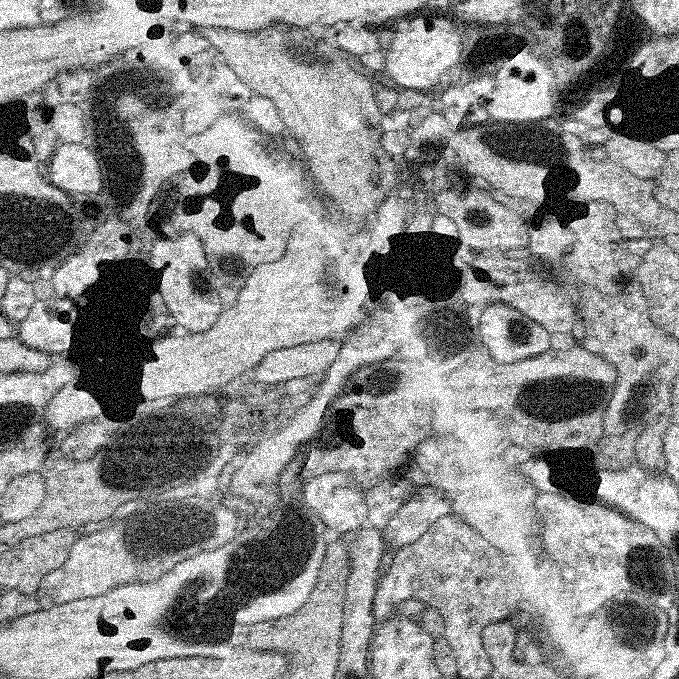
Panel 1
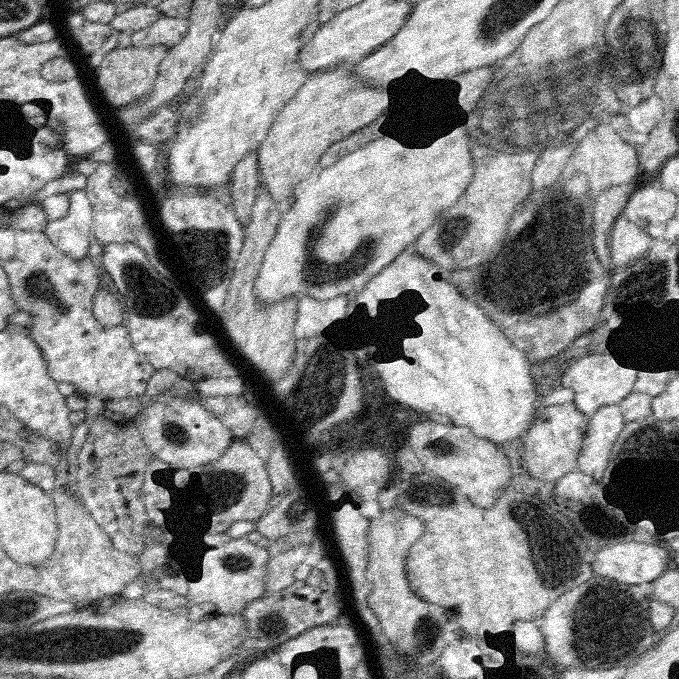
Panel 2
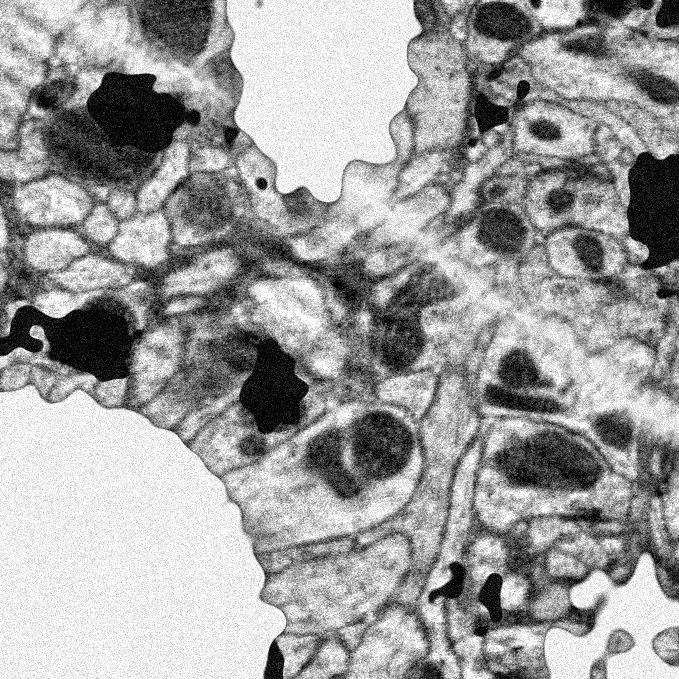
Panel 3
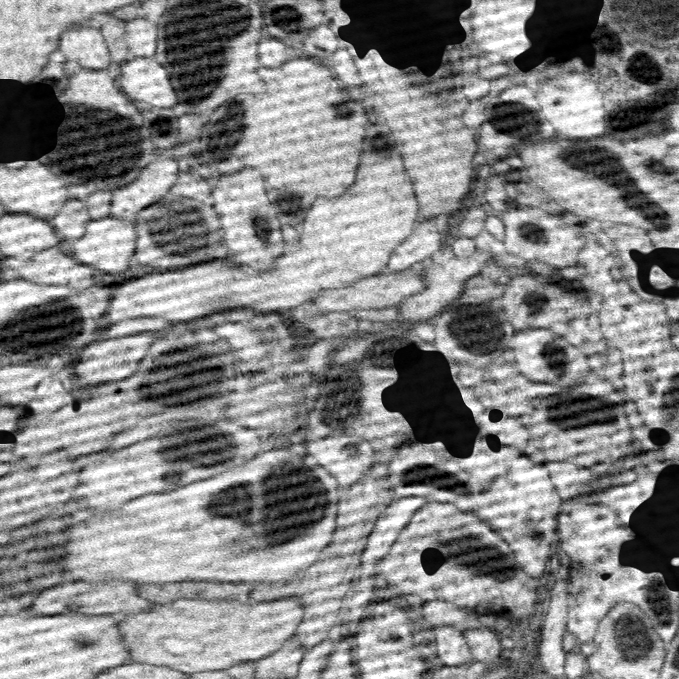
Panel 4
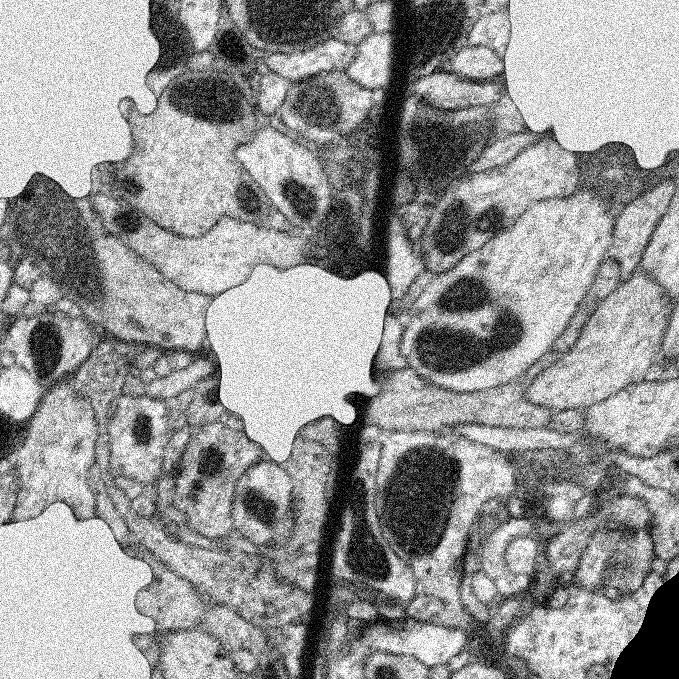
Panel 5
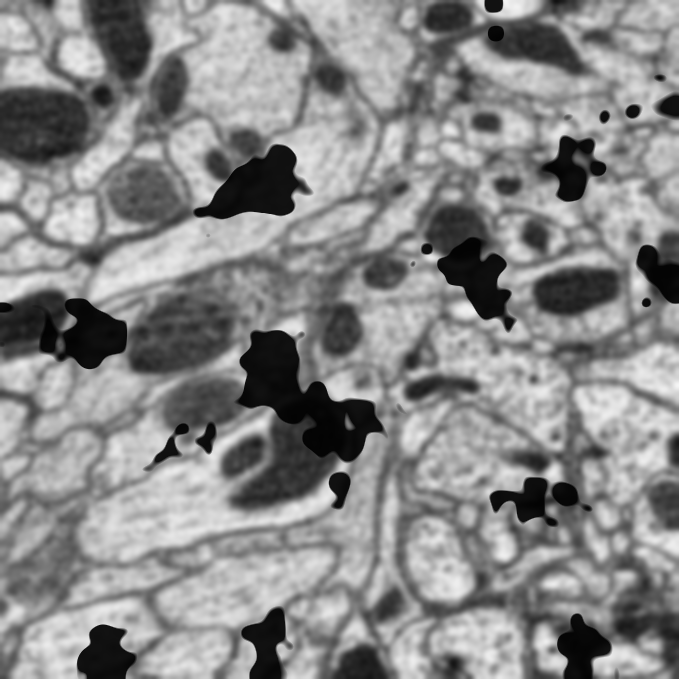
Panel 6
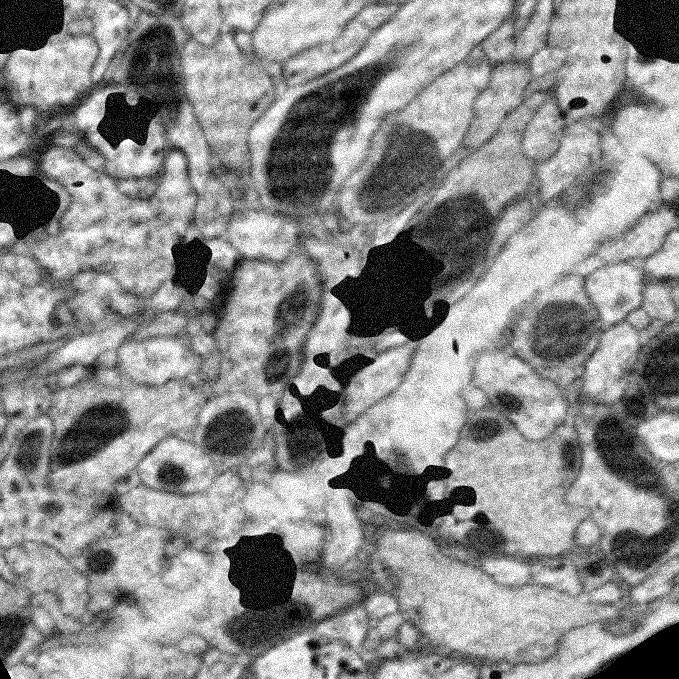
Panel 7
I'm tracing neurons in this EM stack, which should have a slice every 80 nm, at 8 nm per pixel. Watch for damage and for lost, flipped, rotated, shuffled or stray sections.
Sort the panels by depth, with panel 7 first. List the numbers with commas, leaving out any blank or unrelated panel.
7, 1, 6, 4, 3, 5, 2

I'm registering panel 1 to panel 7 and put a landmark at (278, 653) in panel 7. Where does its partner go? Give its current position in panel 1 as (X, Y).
(525, 111)

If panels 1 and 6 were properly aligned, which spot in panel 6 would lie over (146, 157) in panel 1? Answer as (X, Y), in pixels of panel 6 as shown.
(147, 38)

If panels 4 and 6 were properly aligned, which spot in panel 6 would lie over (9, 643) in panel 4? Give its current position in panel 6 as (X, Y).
(64, 634)

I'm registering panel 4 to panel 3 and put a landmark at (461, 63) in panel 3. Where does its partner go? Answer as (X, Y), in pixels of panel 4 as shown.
(471, 154)

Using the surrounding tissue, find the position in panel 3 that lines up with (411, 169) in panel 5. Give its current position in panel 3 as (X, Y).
(230, 358)

